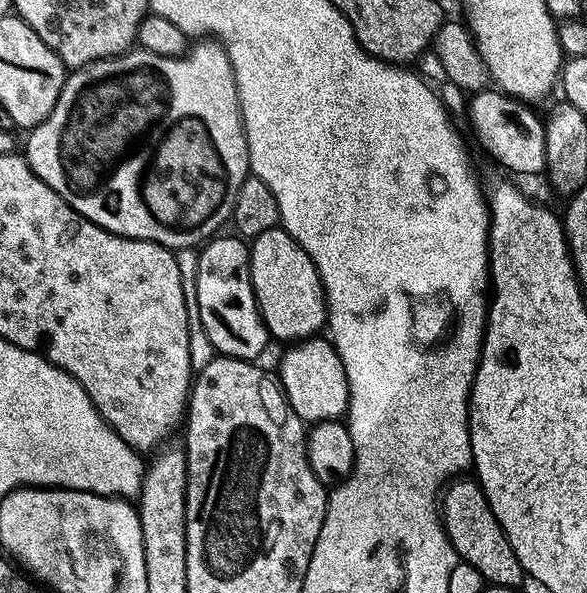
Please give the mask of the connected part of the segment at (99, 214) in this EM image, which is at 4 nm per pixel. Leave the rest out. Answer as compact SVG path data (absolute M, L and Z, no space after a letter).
M205 37L188 48L183 55L160 55L144 49L130 49L106 59L96 59L86 67L79 67L68 72L63 89L59 93L59 101L55 101L55 109L40 125L28 132L29 140L25 143L23 158L29 168L44 183L51 185L71 209L75 209L87 221L110 231L112 235L126 235L129 239L146 239L170 249L180 247L196 248L204 244L210 237L216 236L224 223L228 224L235 209L235 196L239 193L239 185L251 174L249 169L249 146L245 136L245 123L241 120L239 93L235 85L235 73L231 69L231 61L224 47L213 37Z

